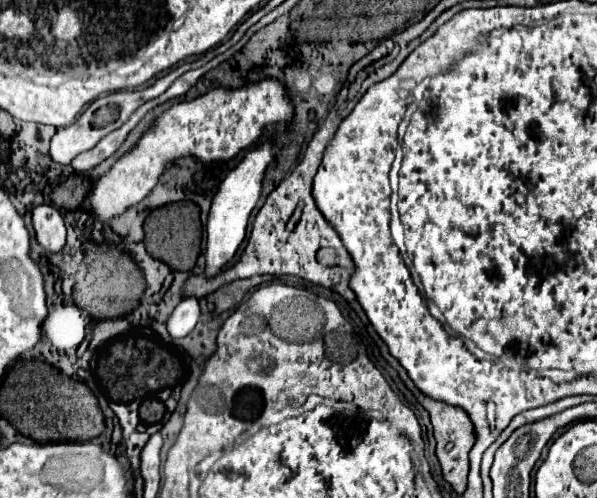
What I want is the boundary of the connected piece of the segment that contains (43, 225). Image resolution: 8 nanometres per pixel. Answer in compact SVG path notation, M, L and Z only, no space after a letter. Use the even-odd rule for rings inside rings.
M41 204L33 208L33 228L39 244L47 252L61 252L65 246L65 224L63 216L55 206Z

